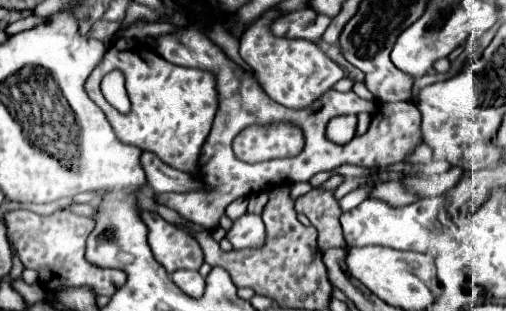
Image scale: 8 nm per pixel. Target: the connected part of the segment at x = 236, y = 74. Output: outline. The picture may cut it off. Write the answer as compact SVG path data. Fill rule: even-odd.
M178 28L174 34L158 38L158 48L156 52L178 66L190 66L190 68L200 68L208 70L216 76L216 92L218 92L218 112L214 118L214 126L210 132L210 138L204 144L202 156L200 156L200 176L204 182L210 184L212 190L204 192L190 192L190 194L168 194L168 206L174 208L182 218L200 224L200 226L210 226L216 228L218 220L224 212L224 208L240 198L240 196L250 196L262 190L270 190L272 186L278 184L294 184L294 182L308 182L314 174L326 170L326 124L332 116L346 114L350 106L350 98L338 94L336 90L328 90L324 96L318 98L322 106L312 106L310 110L288 110L284 106L268 98L268 94L262 90L260 82L252 72L246 72L242 66L238 66L232 58L224 54L220 46L216 46L206 34L194 30L194 28ZM278 120L290 120L296 122L306 136L304 150L294 156L294 158L282 158L282 160L268 160L268 162L258 162L258 164L248 164L242 162L234 156L232 150L232 140L234 136L244 130L250 124L268 124L268 122L278 122Z

